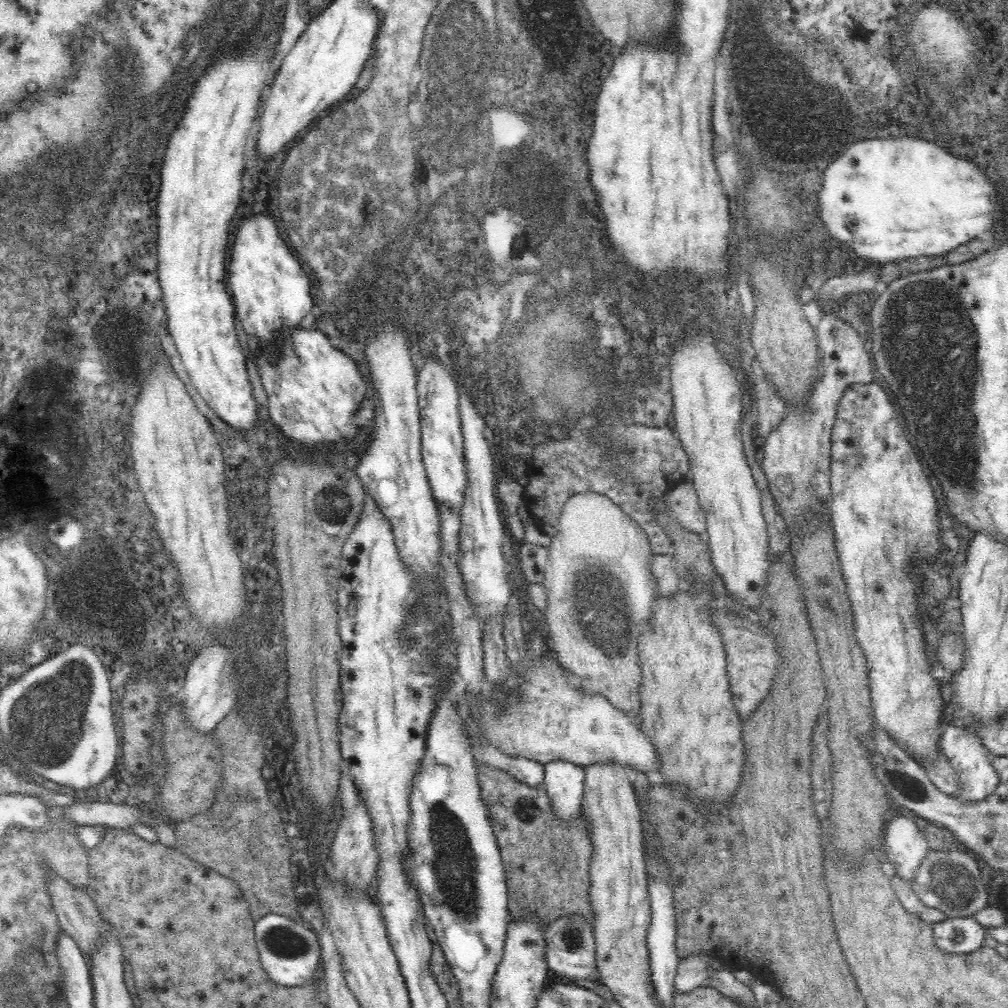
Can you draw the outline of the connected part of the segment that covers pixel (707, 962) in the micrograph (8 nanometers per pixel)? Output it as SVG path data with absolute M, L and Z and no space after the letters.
M707 953L699 957L692 954L681 958L677 966L675 978L675 990L680 994L688 994L695 988L709 986L711 974L720 967L724 967L720 960L714 959L712 953Z

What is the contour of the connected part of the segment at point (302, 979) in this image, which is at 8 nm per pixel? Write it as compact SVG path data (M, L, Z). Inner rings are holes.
M270 913L255 922L256 949L266 974L280 986L300 987L310 981L319 962L321 944L312 926L281 914Z

